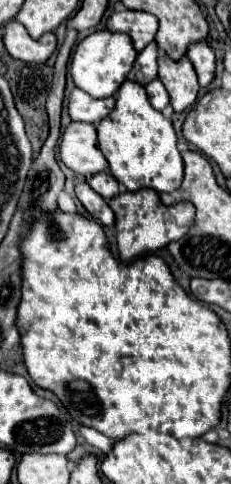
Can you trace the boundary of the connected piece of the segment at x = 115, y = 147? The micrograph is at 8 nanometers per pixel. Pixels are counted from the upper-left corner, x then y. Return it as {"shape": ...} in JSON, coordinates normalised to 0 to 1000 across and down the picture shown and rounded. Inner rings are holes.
{"shape":[[[541,165],[506,190],[498,227],[420,260],[429,310],[472,335],[489,364],[550,393],[662,388],[680,397],[749,397],[792,376],[792,326],[766,310],[766,277],[740,248],[680,231],[593,169]]]}

